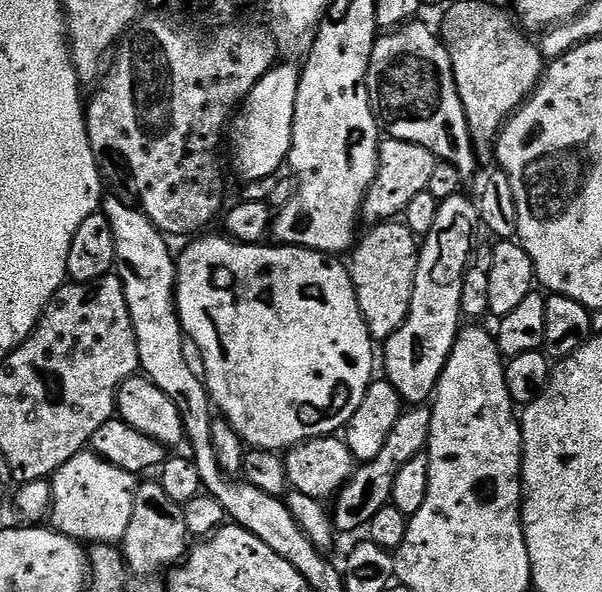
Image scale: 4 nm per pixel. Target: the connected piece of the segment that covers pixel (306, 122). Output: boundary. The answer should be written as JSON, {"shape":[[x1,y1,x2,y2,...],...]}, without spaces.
{"shape":[[323,23,314,38,310,57,300,68,298,93,294,103,294,125,288,157,289,167,298,178,298,193,289,205,277,213,272,224,275,241,286,246,310,248,327,254,349,253,355,247,354,235,358,232,358,215,363,215,370,187,378,177,380,151,380,121,370,101,370,87,366,85,374,41,380,35,377,23,330,24]]}

